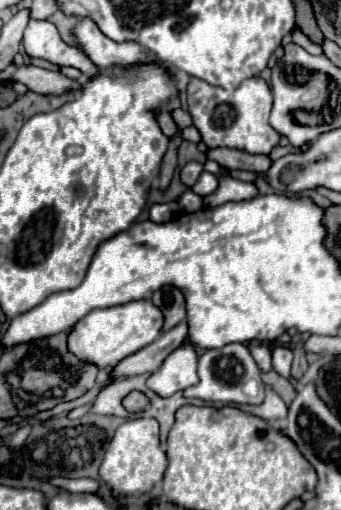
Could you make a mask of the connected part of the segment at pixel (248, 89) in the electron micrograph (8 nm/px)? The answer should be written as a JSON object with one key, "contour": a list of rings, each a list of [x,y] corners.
{"contour":[[[191,77],[187,85],[187,103],[193,125],[201,133],[201,139],[209,147],[233,147],[247,153],[269,155],[273,147],[279,145],[281,135],[269,125],[271,113],[271,91],[261,77],[251,77],[243,81],[235,91],[213,87],[197,77]]]}

